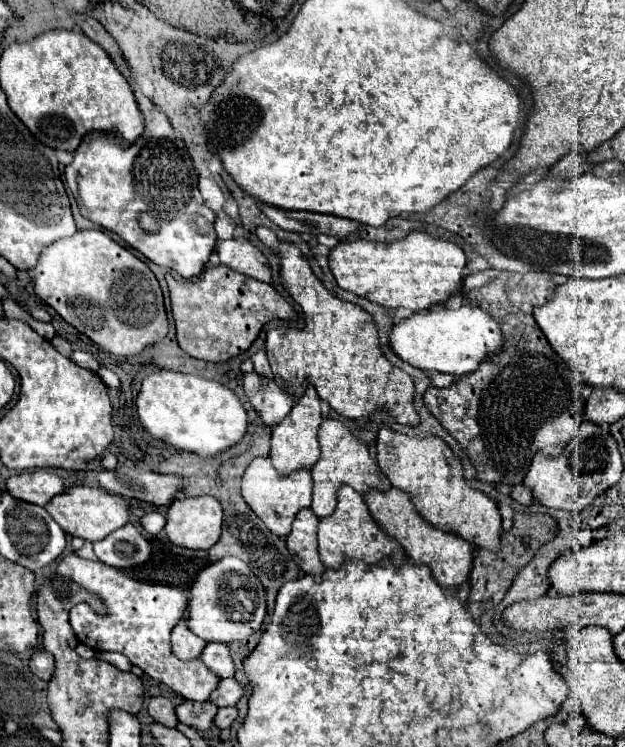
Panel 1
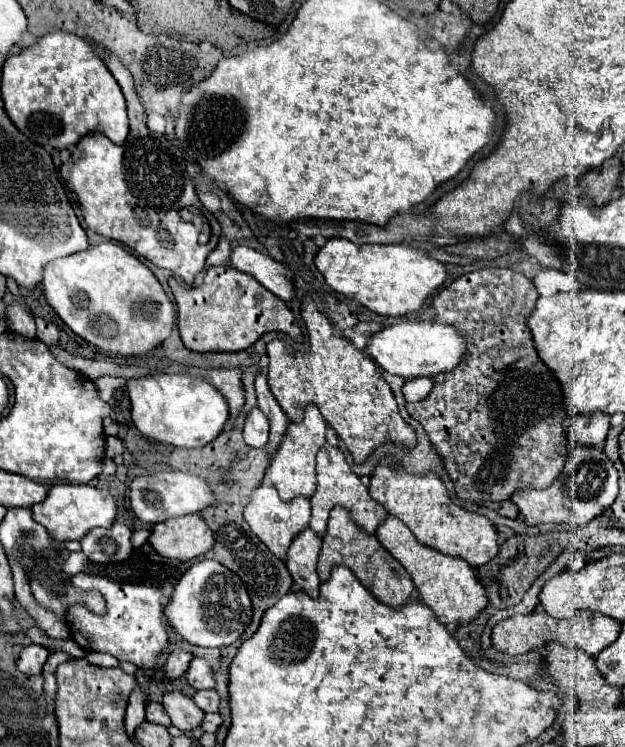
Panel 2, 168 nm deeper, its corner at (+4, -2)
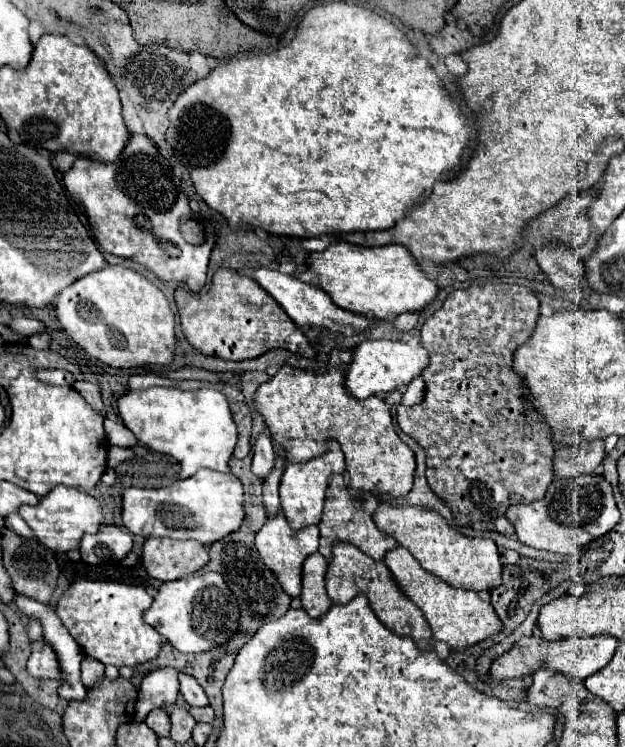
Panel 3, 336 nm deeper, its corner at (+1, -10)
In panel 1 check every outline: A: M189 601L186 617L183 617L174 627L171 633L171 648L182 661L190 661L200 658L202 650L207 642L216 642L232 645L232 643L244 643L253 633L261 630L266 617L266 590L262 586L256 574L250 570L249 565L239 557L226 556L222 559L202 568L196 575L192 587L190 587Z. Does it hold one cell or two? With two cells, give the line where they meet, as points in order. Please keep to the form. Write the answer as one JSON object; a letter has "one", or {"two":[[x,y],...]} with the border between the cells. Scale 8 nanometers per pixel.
{"A":{"two":[[186,617],[186,626],[206,642]]}}

